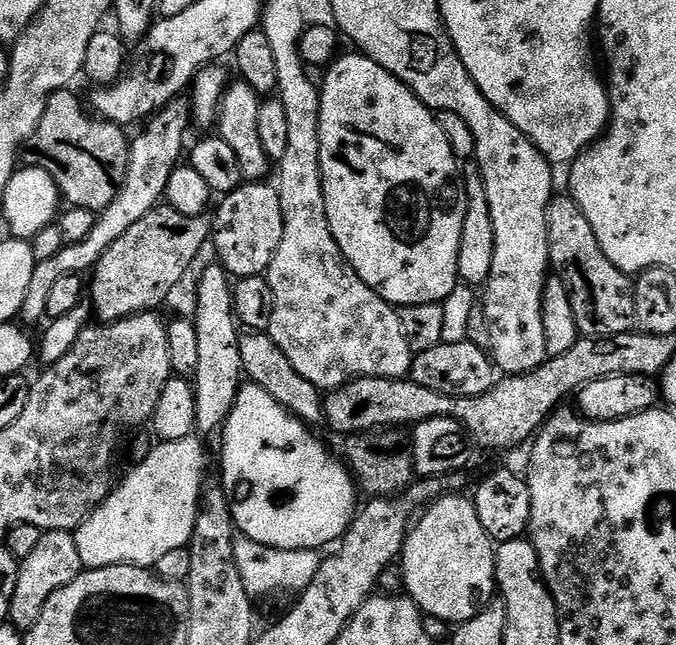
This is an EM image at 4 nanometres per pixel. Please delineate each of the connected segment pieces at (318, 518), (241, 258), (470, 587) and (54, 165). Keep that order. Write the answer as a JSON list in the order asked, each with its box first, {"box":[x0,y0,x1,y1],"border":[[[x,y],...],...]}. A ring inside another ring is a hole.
[{"box":[220,382,358,550],"border":[[[251,382],[241,383],[236,404],[232,407],[232,412],[228,415],[228,421],[224,423],[222,429],[224,449],[220,452],[220,468],[224,471],[222,484],[226,489],[228,505],[232,507],[232,523],[236,525],[239,535],[248,536],[254,542],[262,542],[262,546],[281,548],[282,550],[306,550],[307,548],[324,550],[327,544],[329,546],[335,545],[343,537],[344,533],[348,531],[348,527],[352,525],[353,519],[358,512],[358,503],[356,504],[358,485],[347,463],[341,457],[339,460],[338,457],[331,456],[328,453],[327,446],[312,432],[315,431],[309,425],[301,422],[297,416],[293,416],[274,398],[270,398],[270,394],[266,394],[266,390],[262,390],[262,386]]]},{"box":[211,182,282,277],"border":[[[245,182],[223,197],[211,217],[211,247],[216,247],[215,259],[229,277],[263,276],[268,271],[278,246],[282,246],[282,202],[276,188],[268,182]]]},{"box":[398,494,497,626],"border":[[[445,494],[427,505],[422,515],[424,517],[420,521],[417,519],[411,525],[398,561],[398,568],[404,571],[403,591],[409,600],[418,605],[425,617],[433,616],[436,620],[445,620],[451,626],[459,626],[493,603],[497,595],[494,541],[486,534],[482,518],[478,518],[475,503],[469,497],[467,500],[464,494]]]},{"box":[22,90,130,214],"border":[[[72,90],[55,92],[46,102],[38,130],[23,149],[22,160],[25,165],[41,168],[54,180],[65,205],[99,214],[114,202],[126,178],[130,136],[124,132],[121,125],[93,115]]]}]

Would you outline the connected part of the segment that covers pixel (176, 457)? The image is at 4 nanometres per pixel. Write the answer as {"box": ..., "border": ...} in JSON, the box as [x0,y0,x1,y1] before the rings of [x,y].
{"box":[75,434,206,569],"border":[[[193,434],[181,440],[166,440],[149,451],[145,460],[139,461],[128,477],[121,479],[112,493],[88,515],[87,520],[75,529],[78,542],[78,558],[82,558],[85,569],[106,566],[138,566],[155,569],[158,558],[170,550],[186,548],[192,541],[196,515],[200,509],[200,498],[206,487],[204,481],[204,444],[199,435]]]}

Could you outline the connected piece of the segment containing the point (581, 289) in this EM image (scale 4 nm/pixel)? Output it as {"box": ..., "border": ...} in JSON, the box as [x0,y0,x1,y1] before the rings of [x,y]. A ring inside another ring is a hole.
{"box":[546,195,636,337],"border":[[[553,195],[546,210],[550,264],[570,294],[570,306],[574,306],[574,318],[580,327],[581,337],[617,336],[633,331],[636,328],[634,284],[629,273],[618,270],[618,266],[602,254],[602,246],[598,246],[598,238],[594,238],[590,222],[586,222],[571,195],[563,195]]]}

